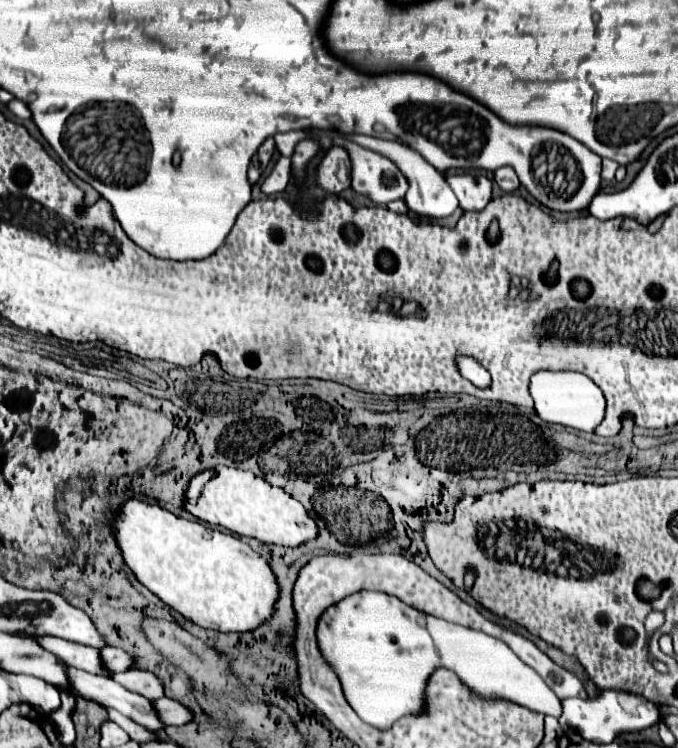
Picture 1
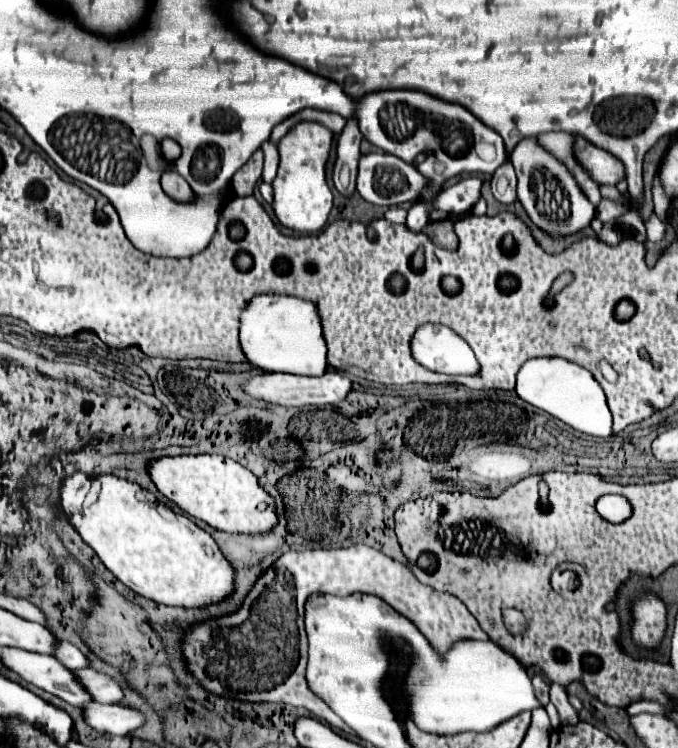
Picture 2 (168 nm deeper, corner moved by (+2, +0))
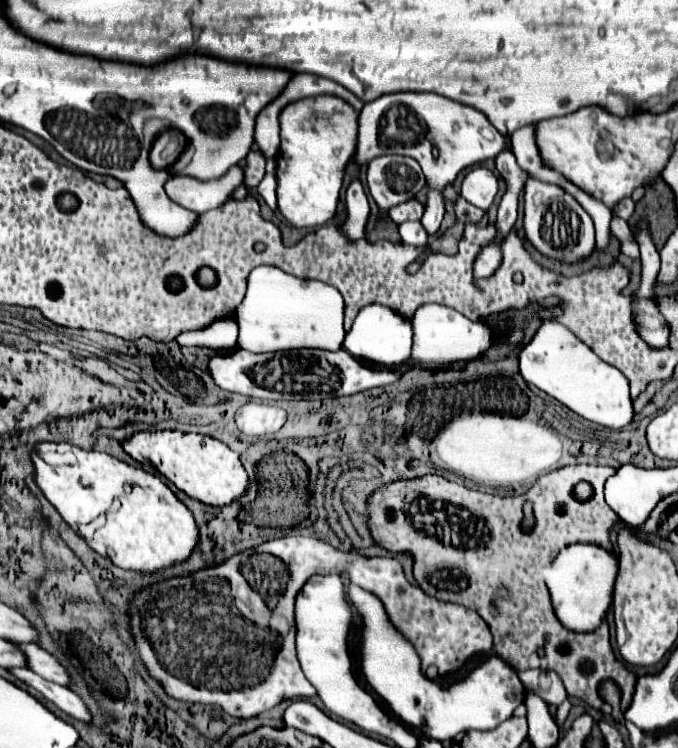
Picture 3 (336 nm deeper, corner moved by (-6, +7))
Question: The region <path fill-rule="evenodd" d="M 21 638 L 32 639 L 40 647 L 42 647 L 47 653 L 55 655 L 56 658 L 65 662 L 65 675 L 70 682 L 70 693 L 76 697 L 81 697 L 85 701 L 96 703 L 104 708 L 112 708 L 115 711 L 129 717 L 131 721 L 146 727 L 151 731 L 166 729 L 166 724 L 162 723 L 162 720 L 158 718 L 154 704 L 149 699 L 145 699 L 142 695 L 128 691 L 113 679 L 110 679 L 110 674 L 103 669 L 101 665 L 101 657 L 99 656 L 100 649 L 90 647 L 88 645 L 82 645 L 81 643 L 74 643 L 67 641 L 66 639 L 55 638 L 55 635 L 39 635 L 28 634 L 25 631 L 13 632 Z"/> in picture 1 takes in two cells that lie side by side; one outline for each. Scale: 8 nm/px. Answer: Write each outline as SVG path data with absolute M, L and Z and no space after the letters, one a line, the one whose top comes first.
M23 630L13 632L13 635L32 639L32 641L47 651L47 653L51 653L56 658L65 662L66 666L88 671L88 673L95 675L110 677L110 674L101 665L100 649L67 641L66 639L55 638L55 635L28 634L28 632Z
M65 666L64 671L70 682L69 691L75 696L75 698L81 697L81 699L85 699L85 701L89 701L91 703L96 703L101 707L112 708L121 713L121 715L129 717L131 721L135 721L135 723L142 727L146 727L151 731L166 729L166 724L162 723L162 720L158 718L158 714L156 713L156 709L154 708L152 701L145 699L142 695L128 691L128 689L125 689L122 685L116 683L116 681L110 679L110 677L95 675L88 673L88 671L82 671L71 666Z

